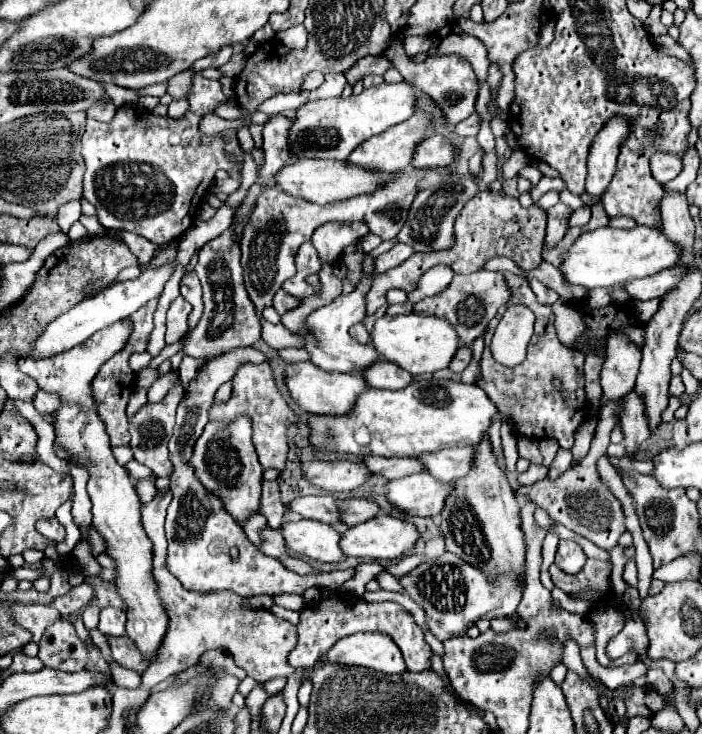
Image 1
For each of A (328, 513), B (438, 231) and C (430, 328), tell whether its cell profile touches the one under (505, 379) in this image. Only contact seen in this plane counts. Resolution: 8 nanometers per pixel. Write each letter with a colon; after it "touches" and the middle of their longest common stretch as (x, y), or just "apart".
A: apart
B: apart
C: apart

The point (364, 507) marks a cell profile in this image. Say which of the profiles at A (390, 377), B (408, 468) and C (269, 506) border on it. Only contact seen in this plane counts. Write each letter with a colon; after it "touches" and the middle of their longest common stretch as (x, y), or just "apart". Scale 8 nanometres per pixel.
A: apart
B: apart
C: apart

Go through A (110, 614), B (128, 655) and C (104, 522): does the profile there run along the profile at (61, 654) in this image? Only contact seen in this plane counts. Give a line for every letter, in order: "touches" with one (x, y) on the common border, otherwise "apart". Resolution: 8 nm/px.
A: apart
B: apart
C: apart

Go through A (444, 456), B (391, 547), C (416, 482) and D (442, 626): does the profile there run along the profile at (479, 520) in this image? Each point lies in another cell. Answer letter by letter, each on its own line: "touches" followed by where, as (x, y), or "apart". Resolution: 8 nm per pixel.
A: touches (470, 470)
B: apart
C: touches (445, 499)
D: touches (480, 569)

